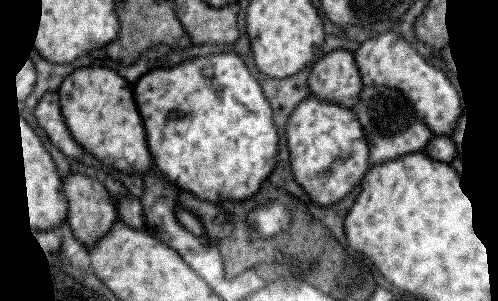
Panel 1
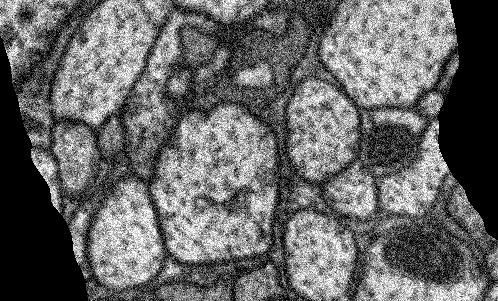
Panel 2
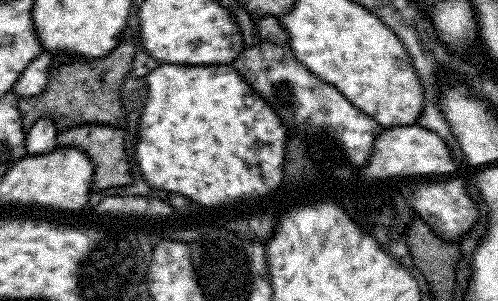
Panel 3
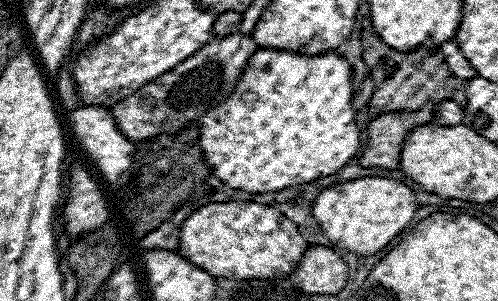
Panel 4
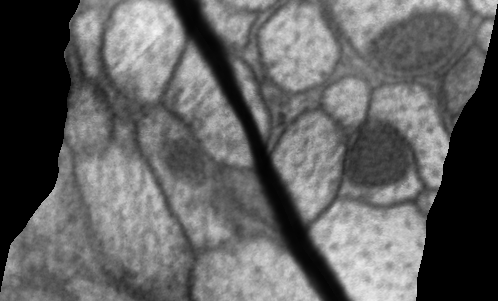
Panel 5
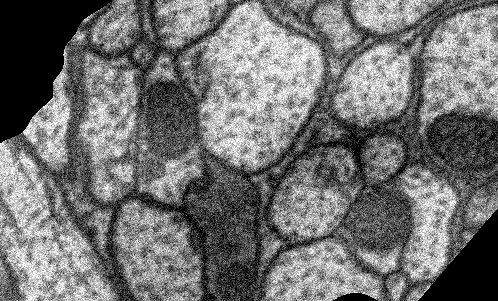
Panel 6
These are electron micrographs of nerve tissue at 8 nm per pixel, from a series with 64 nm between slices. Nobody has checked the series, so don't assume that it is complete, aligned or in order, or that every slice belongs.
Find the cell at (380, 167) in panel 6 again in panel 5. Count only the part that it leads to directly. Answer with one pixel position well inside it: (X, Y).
(347, 100)

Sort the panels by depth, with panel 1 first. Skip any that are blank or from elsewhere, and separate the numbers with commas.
1, 2, 3, 5, 4, 6

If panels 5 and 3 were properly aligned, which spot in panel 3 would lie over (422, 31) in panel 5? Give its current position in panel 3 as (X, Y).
(95, 271)

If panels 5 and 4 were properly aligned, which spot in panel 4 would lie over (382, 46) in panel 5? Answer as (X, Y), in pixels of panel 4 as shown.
(376, 291)

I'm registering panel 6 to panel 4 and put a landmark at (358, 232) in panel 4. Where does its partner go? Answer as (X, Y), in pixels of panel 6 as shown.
(379, 104)

